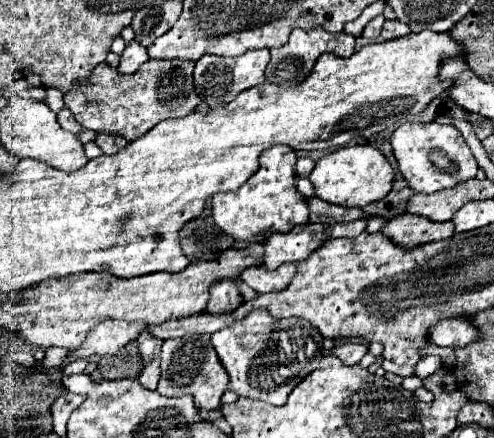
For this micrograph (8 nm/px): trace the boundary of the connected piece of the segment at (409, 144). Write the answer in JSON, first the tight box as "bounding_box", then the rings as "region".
{"bounding_box":[390,123,478,193],"region":[[[404,123],[390,137],[394,155],[398,159],[400,173],[412,191],[436,193],[446,187],[454,187],[468,179],[474,179],[478,173],[478,163],[466,145],[462,133],[452,125],[432,123]]]}

